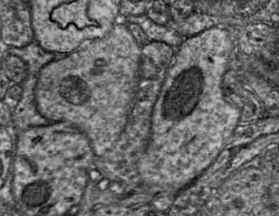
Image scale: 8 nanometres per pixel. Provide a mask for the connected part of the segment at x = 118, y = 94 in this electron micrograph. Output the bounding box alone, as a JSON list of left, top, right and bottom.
[35,20,142,156]

